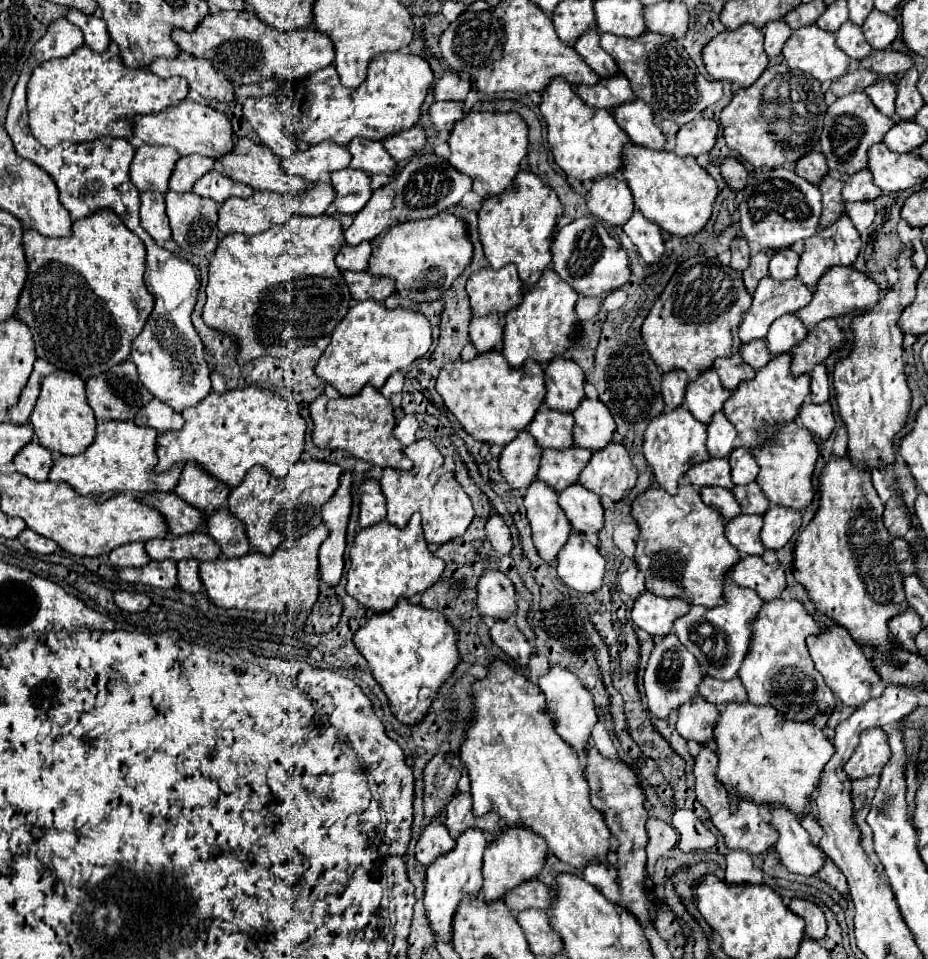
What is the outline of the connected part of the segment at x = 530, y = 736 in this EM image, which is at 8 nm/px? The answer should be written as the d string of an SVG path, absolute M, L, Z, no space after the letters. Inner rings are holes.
M494 661L488 667L486 679L474 683L474 705L474 723L466 731L468 737L460 749L460 759L472 781L474 815L496 811L506 825L526 827L536 835L542 835L544 841L548 841L550 853L578 871L584 871L592 861L606 863L612 833L608 831L602 813L590 805L590 787L584 779L584 767L576 751L556 735L552 719L548 719L548 713L544 711L544 693L540 687L530 683L516 667Z

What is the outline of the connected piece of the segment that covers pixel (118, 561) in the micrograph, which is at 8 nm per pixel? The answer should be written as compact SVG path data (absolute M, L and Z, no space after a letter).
M128 543L118 549L114 549L110 555L110 565L112 567L144 567L150 557L144 551L144 543Z

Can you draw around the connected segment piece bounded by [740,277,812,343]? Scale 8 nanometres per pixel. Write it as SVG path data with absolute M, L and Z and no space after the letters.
M770 277L762 279L750 311L744 315L740 323L740 339L742 343L750 343L756 339L766 339L768 327L786 313L798 313L800 307L806 307L812 301L812 291L800 283L798 277L788 281L774 281Z

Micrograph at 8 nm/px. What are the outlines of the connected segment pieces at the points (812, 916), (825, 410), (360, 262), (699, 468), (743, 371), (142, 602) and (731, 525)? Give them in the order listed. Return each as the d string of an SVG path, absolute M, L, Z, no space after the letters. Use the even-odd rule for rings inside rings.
M792 899L788 903L788 909L806 921L806 935L810 939L820 941L826 935L826 919L818 905L814 905L812 901L806 901L806 899Z
M804 403L798 415L798 421L802 427L806 427L816 441L826 441L830 433L836 427L832 407L828 403L824 405L814 405L814 403Z
M360 243L356 247L342 245L336 255L336 267L340 271L366 271L370 257L370 243Z
M712 457L706 463L694 465L688 471L688 479L692 485L698 487L724 487L724 489L732 489L734 483L730 479L730 463L728 459L716 459Z
M736 353L732 357L726 357L726 359L716 359L714 369L720 375L722 385L730 391L734 391L740 381L748 381L756 375L756 371L748 363L744 363L740 353Z
M118 591L118 593L114 593L114 601L122 611L130 611L130 613L140 613L150 607L150 597L146 597L142 593Z
M742 513L726 523L726 537L742 555L762 557L766 547L760 543L760 527L762 527L762 515Z

